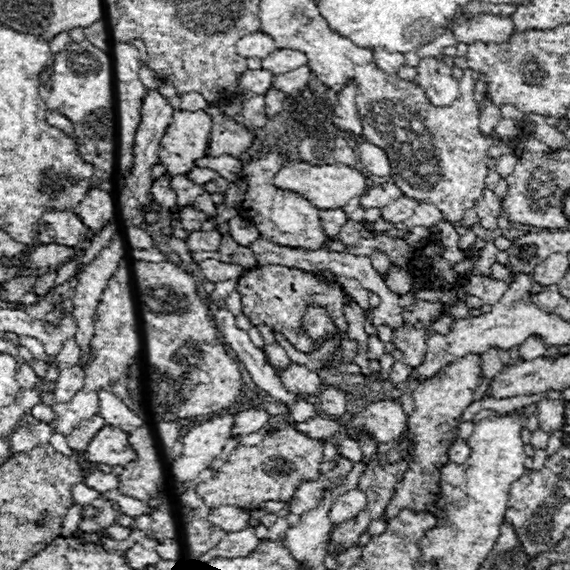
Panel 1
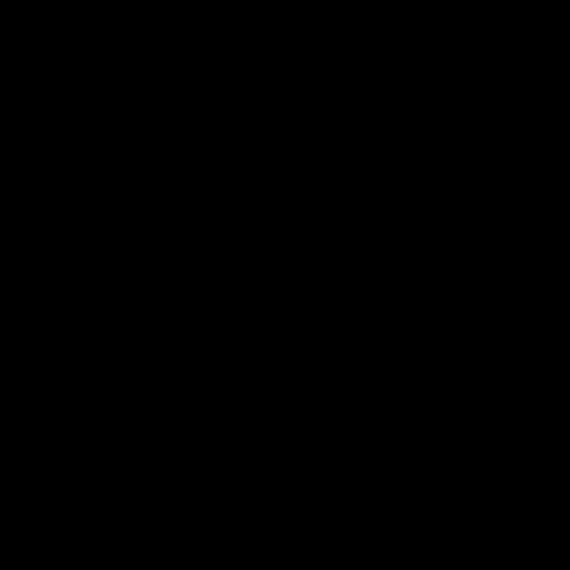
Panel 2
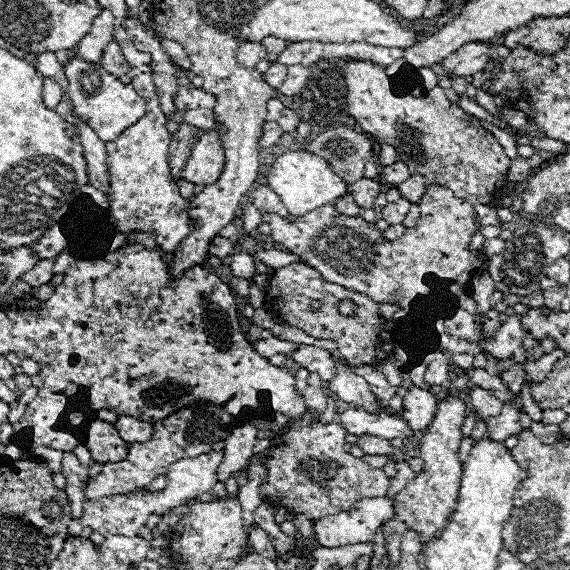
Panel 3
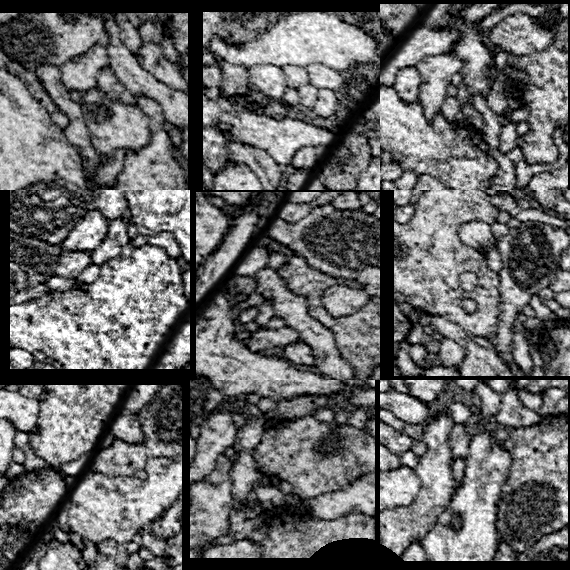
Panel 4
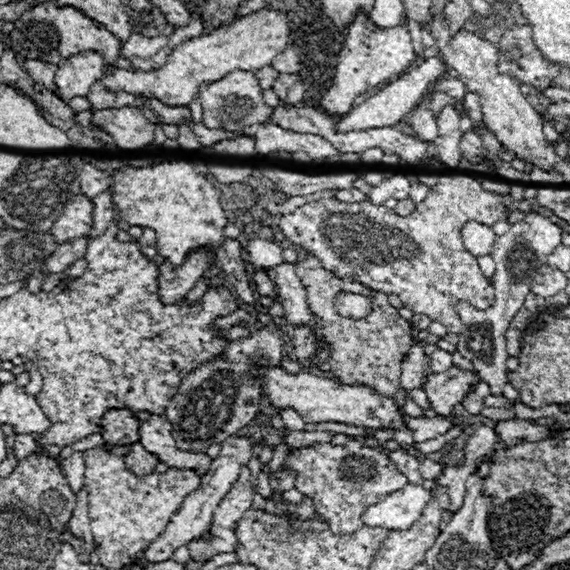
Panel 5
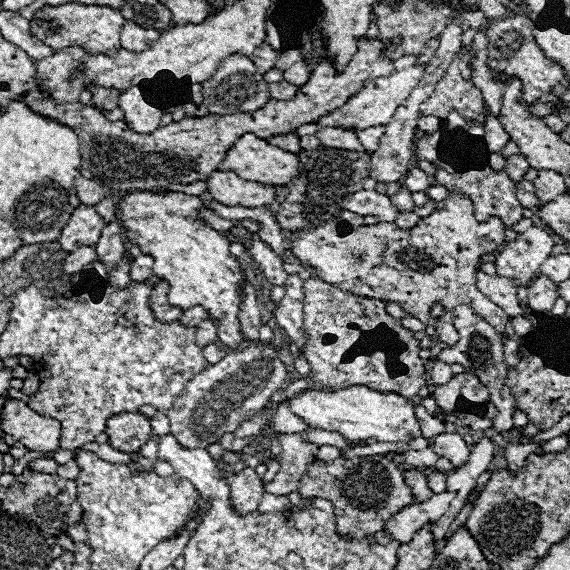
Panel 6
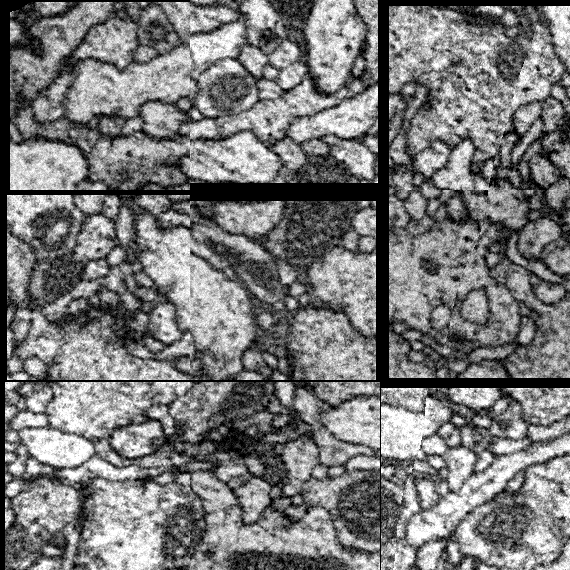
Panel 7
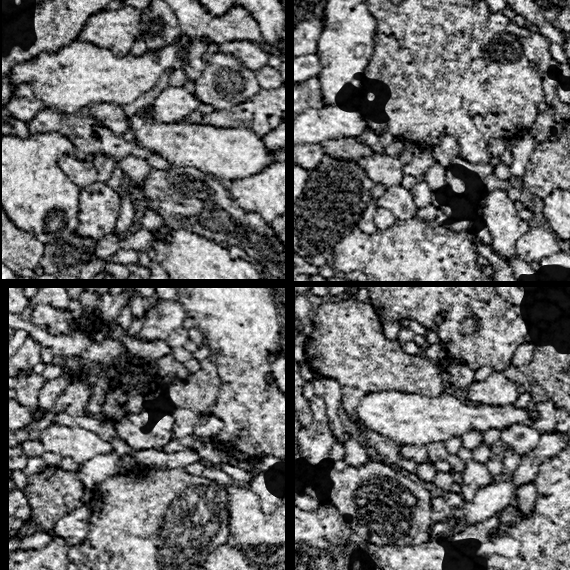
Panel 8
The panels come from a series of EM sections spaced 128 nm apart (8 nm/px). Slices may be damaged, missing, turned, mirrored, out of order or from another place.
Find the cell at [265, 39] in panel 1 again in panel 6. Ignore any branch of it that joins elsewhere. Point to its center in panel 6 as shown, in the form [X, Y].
[236, 87]

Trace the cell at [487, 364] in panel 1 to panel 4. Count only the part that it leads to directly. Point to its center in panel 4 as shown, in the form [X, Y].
[490, 404]

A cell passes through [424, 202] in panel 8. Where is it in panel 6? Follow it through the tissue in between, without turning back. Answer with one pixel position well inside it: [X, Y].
[403, 200]

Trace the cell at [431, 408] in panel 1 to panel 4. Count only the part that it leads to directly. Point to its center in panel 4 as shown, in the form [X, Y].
[398, 529]

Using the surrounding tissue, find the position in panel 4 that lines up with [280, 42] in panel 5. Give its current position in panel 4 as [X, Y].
[308, 48]

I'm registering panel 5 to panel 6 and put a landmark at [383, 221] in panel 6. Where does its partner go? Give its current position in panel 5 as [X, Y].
[384, 204]

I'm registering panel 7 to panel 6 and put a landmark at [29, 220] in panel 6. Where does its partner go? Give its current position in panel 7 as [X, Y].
[34, 234]

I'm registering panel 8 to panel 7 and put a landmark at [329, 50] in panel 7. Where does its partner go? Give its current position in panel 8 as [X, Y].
[342, 44]

